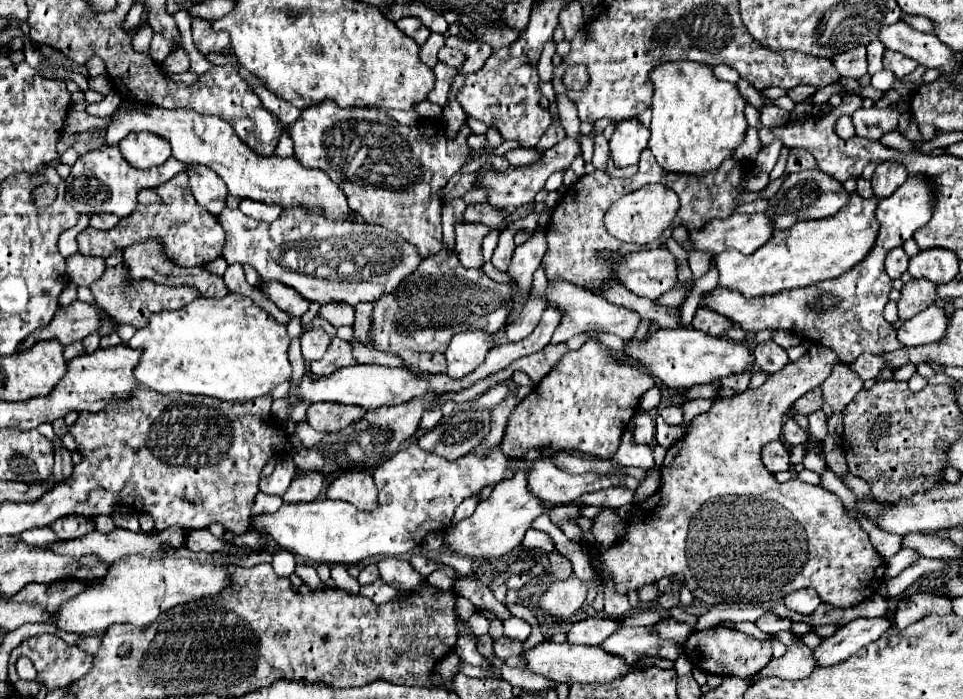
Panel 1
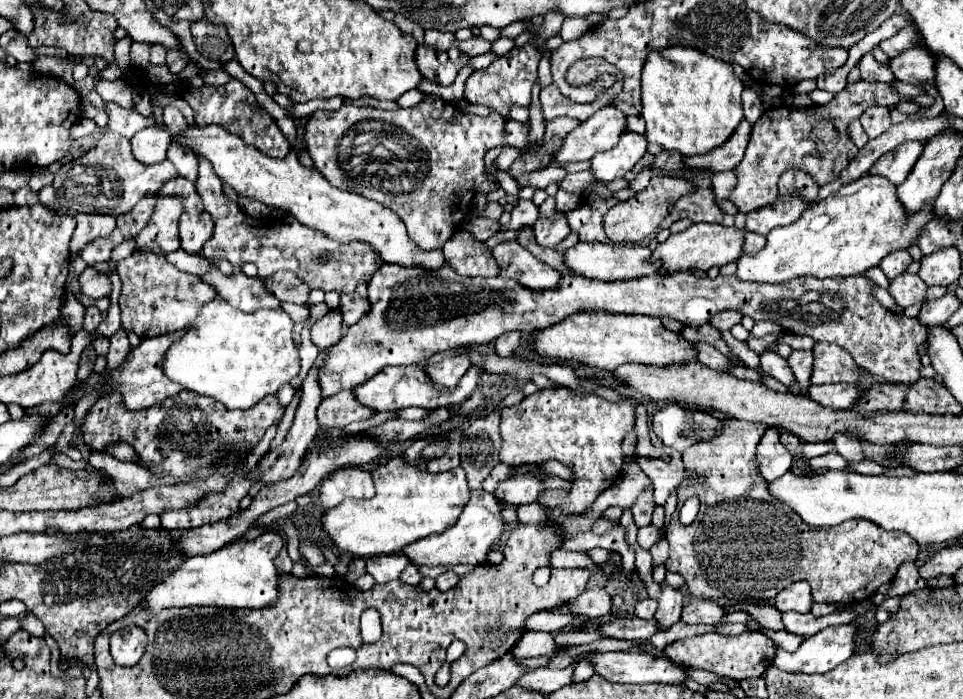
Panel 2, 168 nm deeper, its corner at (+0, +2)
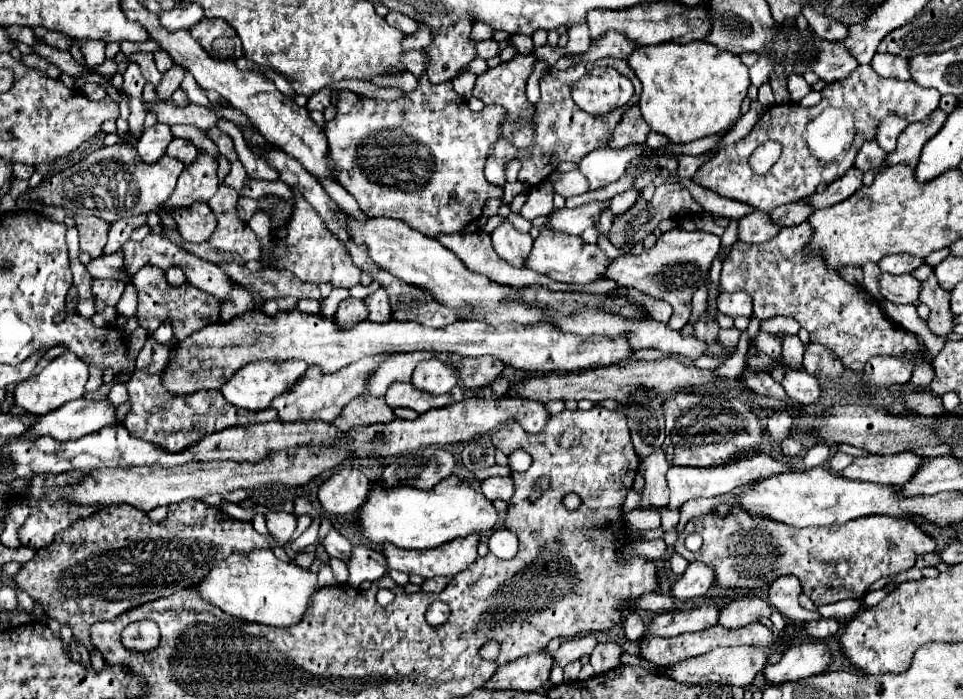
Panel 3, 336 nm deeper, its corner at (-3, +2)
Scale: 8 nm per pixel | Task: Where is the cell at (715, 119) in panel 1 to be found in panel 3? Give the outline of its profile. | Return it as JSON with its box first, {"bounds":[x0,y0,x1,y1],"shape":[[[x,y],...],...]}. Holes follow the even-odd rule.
{"bounds":[627,41,749,143],"shape":[[[707,41],[693,43],[659,43],[637,47],[627,59],[631,71],[643,83],[639,101],[645,121],[655,133],[663,133],[671,143],[691,143],[715,135],[735,125],[741,117],[741,101],[747,95],[749,73],[739,55],[719,49]]]}

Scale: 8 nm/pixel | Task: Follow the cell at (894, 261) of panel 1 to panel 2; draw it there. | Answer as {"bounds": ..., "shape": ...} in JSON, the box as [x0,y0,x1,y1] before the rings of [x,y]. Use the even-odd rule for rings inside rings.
{"bounds":[878,249,912,279],"shape":[[[900,249],[900,251],[894,251],[894,253],[890,253],[888,257],[884,257],[878,267],[884,271],[884,275],[886,275],[888,279],[894,279],[894,277],[898,277],[900,273],[904,273],[910,263],[912,263],[912,257],[908,255],[908,251]]]}

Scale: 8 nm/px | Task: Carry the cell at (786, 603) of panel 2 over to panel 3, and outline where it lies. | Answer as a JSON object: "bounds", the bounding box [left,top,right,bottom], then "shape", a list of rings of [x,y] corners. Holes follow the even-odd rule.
{"bounds":[767,577,821,621],"shape":[[[777,577],[767,595],[769,595],[769,603],[783,613],[785,617],[789,617],[791,621],[813,621],[813,619],[821,619],[819,613],[807,611],[799,605],[799,595],[801,595],[801,581],[797,577]]]}

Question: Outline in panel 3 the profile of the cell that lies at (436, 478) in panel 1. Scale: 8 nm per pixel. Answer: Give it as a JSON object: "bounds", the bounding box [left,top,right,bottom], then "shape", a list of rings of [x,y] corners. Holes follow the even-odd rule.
{"bounds":[359,475,495,549],"shape":[[[451,475],[429,491],[415,487],[387,489],[377,483],[359,517],[361,535],[373,543],[373,547],[393,543],[401,549],[433,549],[457,537],[491,531],[495,525],[495,507],[469,483]]]}

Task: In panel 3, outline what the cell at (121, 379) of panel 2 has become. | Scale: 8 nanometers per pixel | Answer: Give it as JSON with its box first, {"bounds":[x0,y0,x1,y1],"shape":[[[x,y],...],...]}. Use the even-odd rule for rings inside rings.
{"bounds":[163,309,633,395],"shape":[[[293,309],[279,311],[269,317],[261,311],[249,311],[229,323],[207,325],[177,343],[175,355],[169,359],[163,373],[163,387],[173,395],[185,395],[199,389],[219,389],[223,385],[221,381],[229,379],[243,365],[261,359],[273,363],[299,359],[307,365],[317,365],[323,373],[335,373],[363,357],[421,349],[463,357],[491,355],[505,365],[529,373],[577,373],[611,365],[633,353],[625,337],[579,337],[573,333],[561,333],[557,327],[547,323],[487,325],[481,321],[457,321],[443,329],[429,329],[413,321],[375,323],[365,319],[349,329],[343,329],[337,325],[335,317],[325,317],[321,313],[303,313]]]}

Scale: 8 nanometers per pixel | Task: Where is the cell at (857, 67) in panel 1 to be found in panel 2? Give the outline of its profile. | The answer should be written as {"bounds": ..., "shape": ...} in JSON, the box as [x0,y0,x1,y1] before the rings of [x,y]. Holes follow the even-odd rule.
{"bounds":[856,53,894,83],"shape":[[[866,53],[864,57],[860,57],[860,61],[856,63],[856,67],[860,69],[860,79],[862,81],[884,81],[884,83],[894,81],[894,75],[888,69],[888,65],[876,63],[876,59],[872,57],[872,53]]]}

